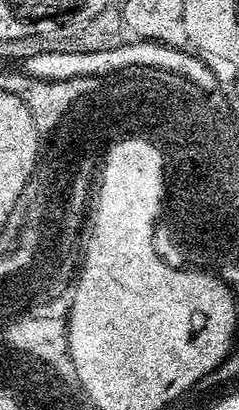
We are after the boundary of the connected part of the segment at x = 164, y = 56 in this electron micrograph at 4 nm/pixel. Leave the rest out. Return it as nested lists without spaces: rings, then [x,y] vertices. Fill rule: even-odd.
[[[121,42],[97,52],[36,53],[34,56],[24,56],[23,71],[30,80],[44,81],[46,84],[52,85],[55,82],[64,82],[65,79],[84,79],[87,75],[125,73],[141,66],[153,66],[183,76],[187,82],[193,84],[201,92],[213,93],[218,90],[219,84],[215,74],[205,63],[204,58],[198,57],[196,54],[188,55],[188,50],[180,47],[164,47],[162,43]]]

